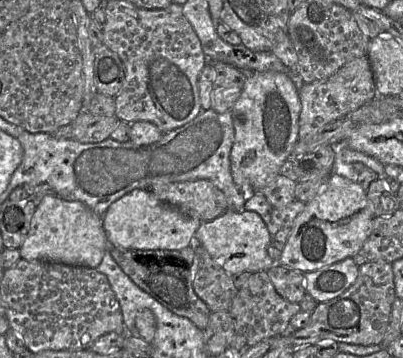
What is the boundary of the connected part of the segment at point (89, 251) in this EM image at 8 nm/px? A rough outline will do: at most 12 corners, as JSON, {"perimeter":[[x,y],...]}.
{"perimeter":[[44,196],[18,250],[27,261],[96,269],[109,250],[102,216]]}

